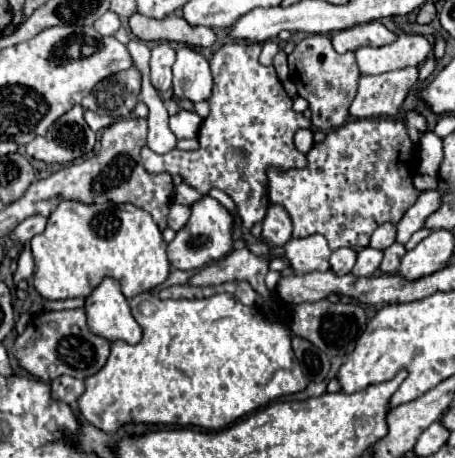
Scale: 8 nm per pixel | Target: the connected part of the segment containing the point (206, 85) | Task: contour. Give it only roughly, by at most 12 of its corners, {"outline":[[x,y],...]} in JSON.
{"outline":[[179,49],[173,65],[173,97],[191,103],[211,93],[207,59]]}

